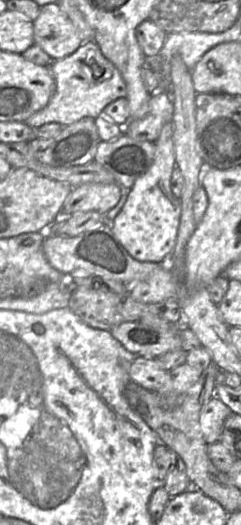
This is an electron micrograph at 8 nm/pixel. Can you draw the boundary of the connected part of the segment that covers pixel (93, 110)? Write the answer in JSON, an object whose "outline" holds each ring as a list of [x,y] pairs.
{"outline":[[[94,40],[84,41],[72,54],[53,60],[50,69],[55,87],[49,103],[31,115],[25,123],[38,128],[47,123],[70,125],[84,117],[97,118],[114,100],[126,97],[126,83],[115,65],[102,53]]]}

